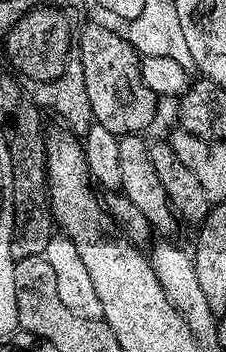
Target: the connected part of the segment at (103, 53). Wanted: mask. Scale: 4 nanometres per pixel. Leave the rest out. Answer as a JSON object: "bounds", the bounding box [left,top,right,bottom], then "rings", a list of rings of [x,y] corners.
{"bounds":[78,24,160,135],"rings":[[[83,24],[78,35],[80,59],[84,67],[84,87],[88,91],[88,103],[97,124],[119,135],[138,135],[154,121],[154,112],[160,105],[140,75],[140,55],[125,36],[113,33],[106,25]]]}

